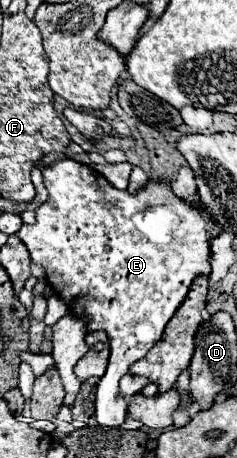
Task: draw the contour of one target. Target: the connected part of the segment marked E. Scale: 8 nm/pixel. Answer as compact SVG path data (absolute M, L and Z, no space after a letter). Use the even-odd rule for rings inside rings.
M69 158L65 160L57 160L49 166L45 166L43 170L43 182L45 182L45 188L49 192L49 200L45 204L41 204L37 210L35 210L35 216L37 216L37 222L33 226L27 226L23 224L21 230L17 232L17 236L23 240L23 244L27 246L29 254L31 254L31 260L41 264L45 268L45 274L47 274L47 282L49 286L53 288L53 292L65 300L71 308L71 312L79 318L83 318L89 326L89 330L95 330L95 328L101 328L107 332L109 336L109 342L111 342L111 356L109 356L109 366L107 366L107 374L105 374L105 380L99 382L97 386L97 400L95 400L95 418L97 418L97 424L99 426L111 426L111 428L117 428L123 424L125 416L127 416L127 400L123 400L123 396L119 394L119 380L121 376L125 376L129 372L129 366L137 360L141 360L153 346L155 346L155 340L159 340L159 336L163 334L163 328L167 324L167 320L171 320L171 316L175 314L175 308L179 308L179 304L183 302L183 296L187 294L187 288L191 286L191 280L195 280L195 276L209 276L211 272L211 266L209 266L209 244L211 244L211 238L213 234L219 234L221 228L219 224L215 224L211 220L211 214L205 210L205 208L195 208L193 204L177 198L171 188L167 184L159 184L159 182L147 182L145 188L141 188L135 196L131 196L129 192L125 190L117 190L113 188L101 174L97 174L93 168L85 166L85 164L79 164L79 162L73 162Z

